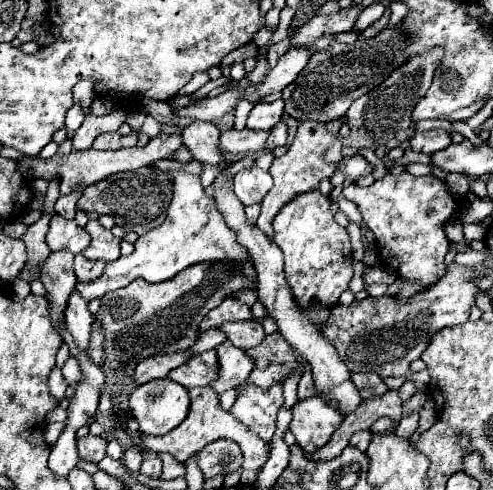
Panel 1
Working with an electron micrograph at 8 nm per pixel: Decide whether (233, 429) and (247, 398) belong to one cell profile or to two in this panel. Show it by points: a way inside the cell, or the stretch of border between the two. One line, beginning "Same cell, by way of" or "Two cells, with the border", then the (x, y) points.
Two cells, with the border (229, 412), (237, 420), (240, 420), (241, 424), (244, 424), (251, 432), (254, 432), (254, 435), (260, 436), (265, 442), (270, 443)

